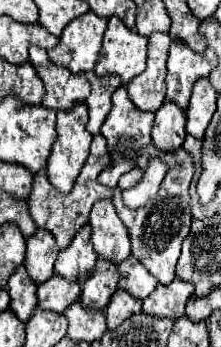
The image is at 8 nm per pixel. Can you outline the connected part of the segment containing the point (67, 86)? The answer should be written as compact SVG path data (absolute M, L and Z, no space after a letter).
M31 46L29 62L35 66L47 90L41 106L53 110L71 110L73 104L83 102L89 96L89 82L85 74L73 74L67 72L67 68L53 64L45 50Z

